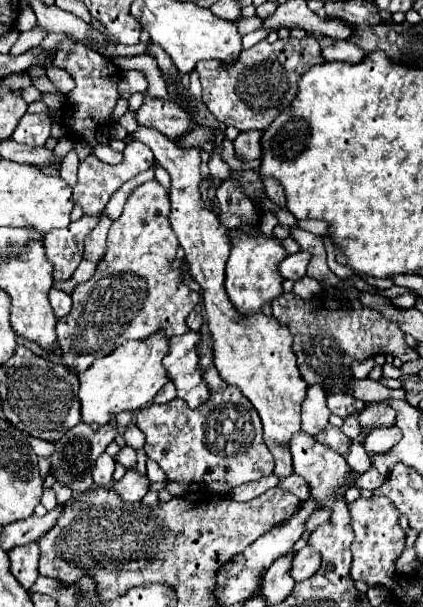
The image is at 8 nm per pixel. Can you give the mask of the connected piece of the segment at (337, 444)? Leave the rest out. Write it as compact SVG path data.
M331 424L323 430L323 434L321 432L317 434L317 440L323 442L325 446L329 446L331 450L339 452L339 454L345 454L349 450L349 444L351 444L351 440L341 432L341 428L335 428Z

